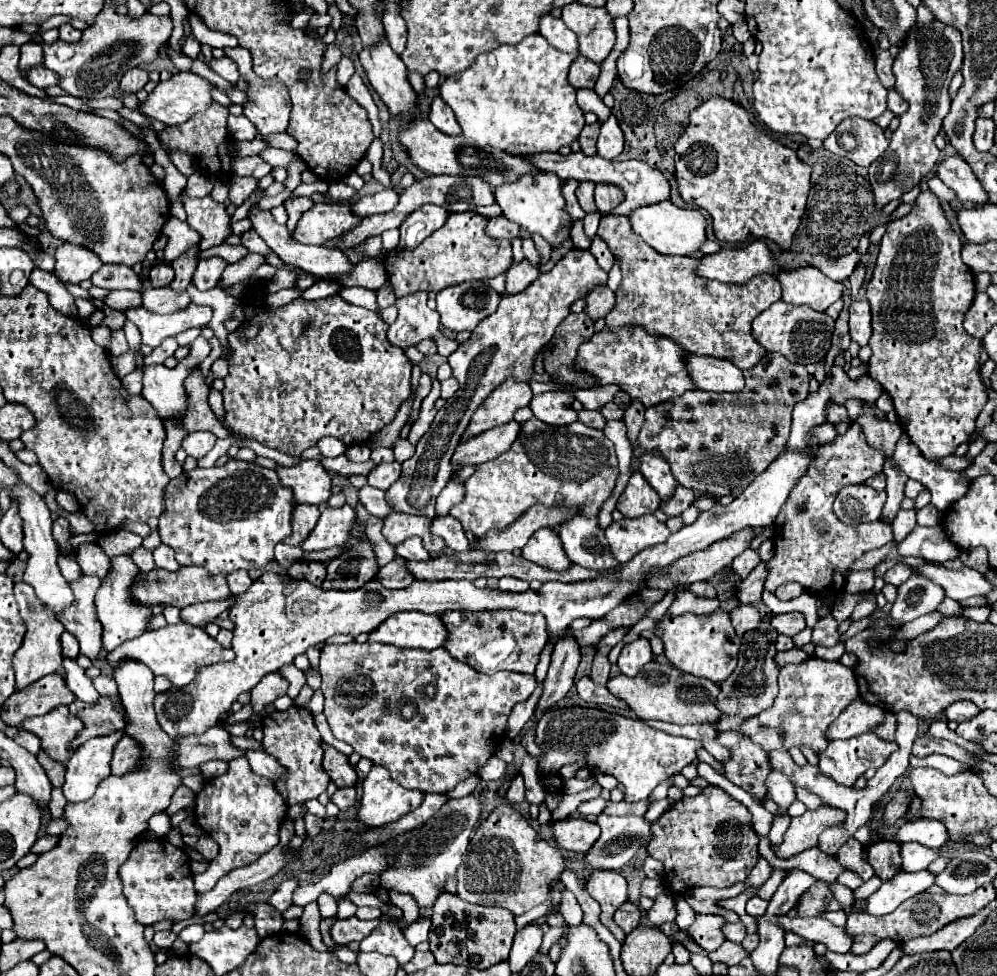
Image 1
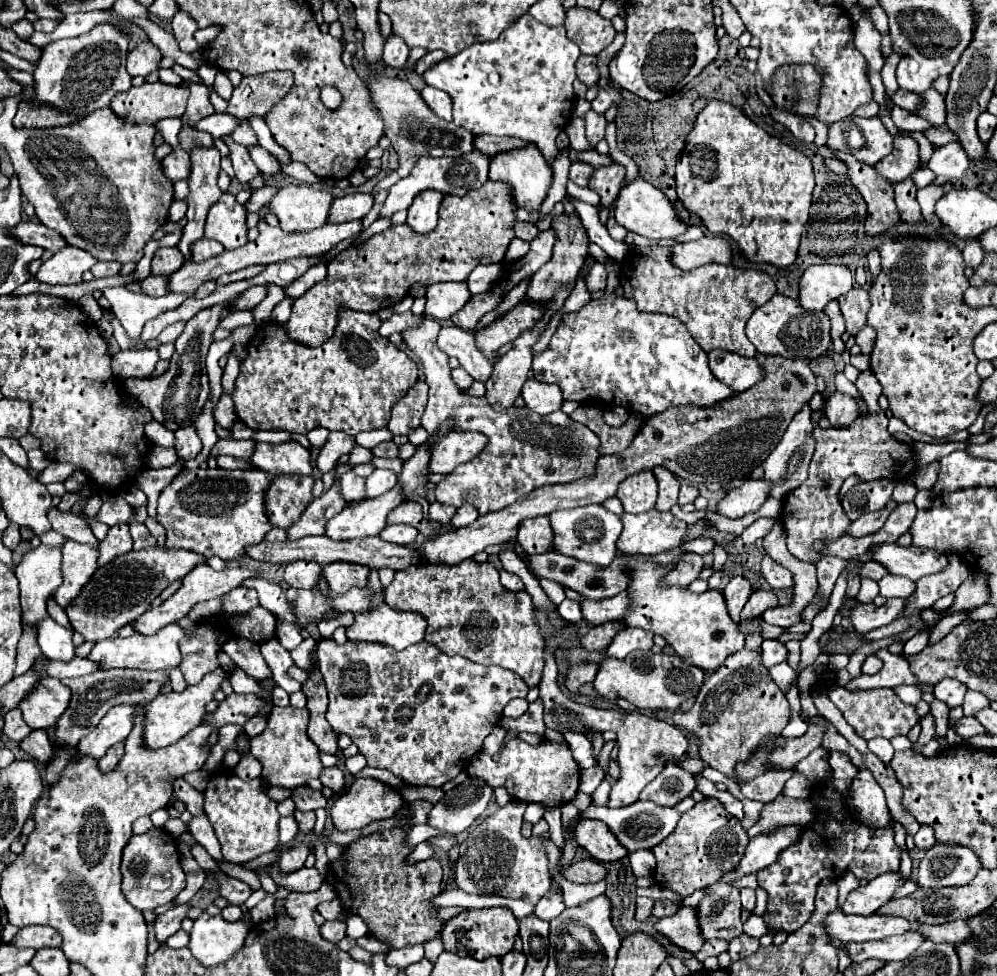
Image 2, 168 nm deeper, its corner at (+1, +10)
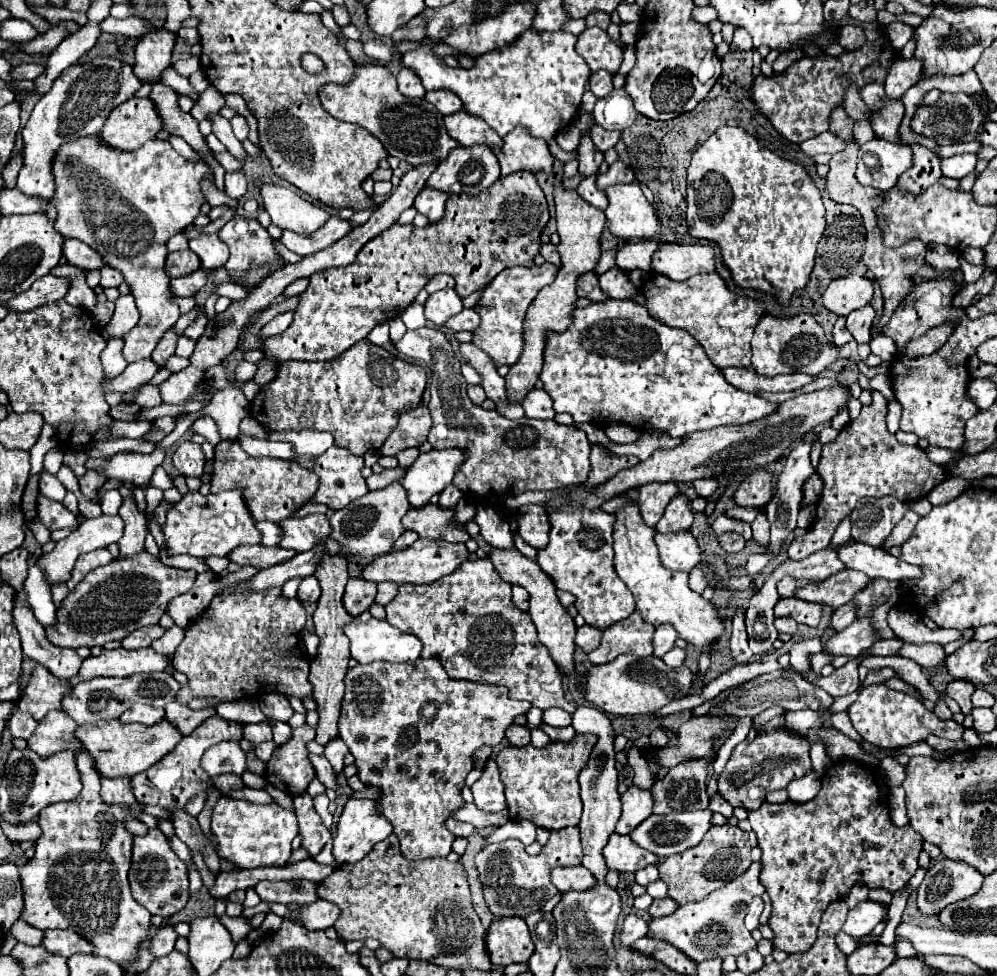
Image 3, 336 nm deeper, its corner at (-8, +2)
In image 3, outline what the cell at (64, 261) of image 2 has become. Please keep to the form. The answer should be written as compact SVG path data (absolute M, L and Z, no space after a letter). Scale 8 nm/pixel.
M45 275L39 281L35 281L25 293L19 297L13 297L13 301L5 301L1 305L9 307L11 311L31 311L35 307L47 305L49 301L59 301L67 295L71 287L69 277L55 277L55 275Z

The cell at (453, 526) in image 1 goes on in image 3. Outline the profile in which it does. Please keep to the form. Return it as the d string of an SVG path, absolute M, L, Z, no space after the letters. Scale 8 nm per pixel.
M451 483L443 489L443 493L439 497L439 505L441 505L441 509L455 509L457 503L461 501L461 497L463 497L463 493Z

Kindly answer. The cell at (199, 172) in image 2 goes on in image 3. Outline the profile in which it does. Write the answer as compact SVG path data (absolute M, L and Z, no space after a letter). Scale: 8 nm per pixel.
M155 83L149 99L157 105L158 115L162 121L165 121L165 129L171 135L183 137L191 145L191 149L197 153L213 155L205 137L199 131L199 123L190 113L183 112L177 105L177 93L173 93L173 89L169 89L167 85Z

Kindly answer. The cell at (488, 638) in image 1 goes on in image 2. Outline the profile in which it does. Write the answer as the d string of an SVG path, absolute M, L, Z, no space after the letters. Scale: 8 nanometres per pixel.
M468 559L468 561L462 561L460 565L428 565L428 567L422 567L422 565L412 565L412 567L406 567L402 571L396 571L394 575L394 581L384 589L384 603L390 605L392 609L396 611L416 611L420 615L424 615L428 627L426 627L426 641L432 643L434 647L438 647L442 653L446 655L460 655L460 657L466 657L468 661L472 663L480 663L480 665L498 665L502 669L508 669L508 671L514 671L518 673L524 683L528 687L538 687L540 681L542 681L542 669L544 669L544 639L540 637L538 629L536 629L536 619L534 619L534 607L532 607L532 597L526 593L525 590L518 591L518 593L508 593L500 583L500 574L495 567L492 567L490 563L476 563L474 559Z

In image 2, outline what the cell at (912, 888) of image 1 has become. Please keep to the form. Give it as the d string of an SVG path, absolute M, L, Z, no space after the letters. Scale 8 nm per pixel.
M884 873L866 885L856 887L850 891L846 903L840 907L844 915L874 915L884 903L888 903L894 895L894 891L902 885L900 873Z

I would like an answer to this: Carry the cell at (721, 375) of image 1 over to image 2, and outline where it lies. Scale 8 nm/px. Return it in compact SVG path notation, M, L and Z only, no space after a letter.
M712 351L708 359L714 377L724 381L728 387L736 389L738 393L748 391L750 387L754 387L764 379L764 369L760 365L760 359L756 357L748 359L728 351Z

